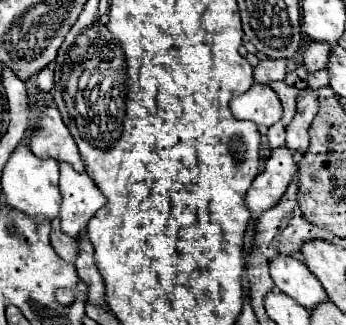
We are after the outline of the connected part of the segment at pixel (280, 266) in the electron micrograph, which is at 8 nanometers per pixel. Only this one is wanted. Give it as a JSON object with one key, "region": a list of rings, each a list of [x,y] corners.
{"region":[[[275,256],[269,262],[269,270],[275,286],[297,300],[301,306],[315,308],[315,304],[327,300],[325,290],[317,284],[317,278],[295,256]]]}

